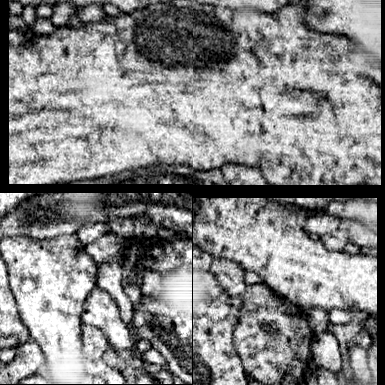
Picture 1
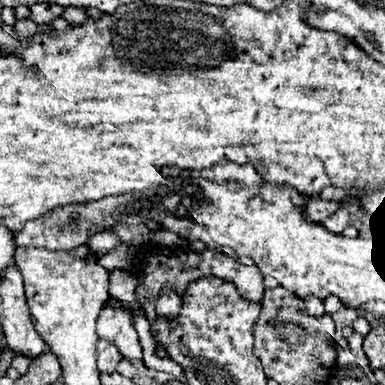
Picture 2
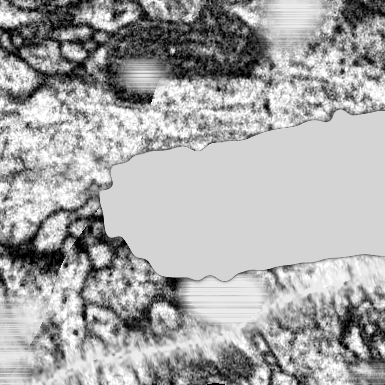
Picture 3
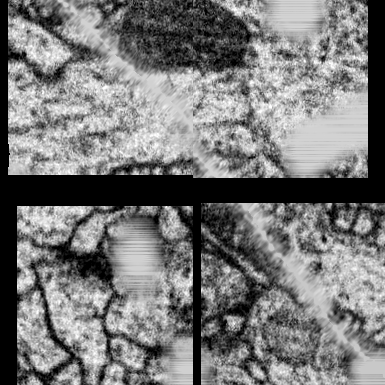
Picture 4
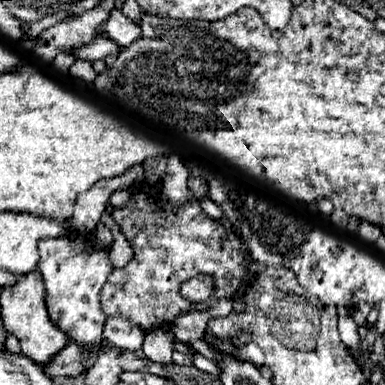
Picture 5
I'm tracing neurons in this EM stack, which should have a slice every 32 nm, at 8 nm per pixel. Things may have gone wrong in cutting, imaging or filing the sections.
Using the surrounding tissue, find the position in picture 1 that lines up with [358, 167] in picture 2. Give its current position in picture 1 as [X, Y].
[367, 169]

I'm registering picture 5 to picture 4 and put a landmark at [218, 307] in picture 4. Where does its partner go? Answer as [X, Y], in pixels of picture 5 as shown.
[224, 287]

